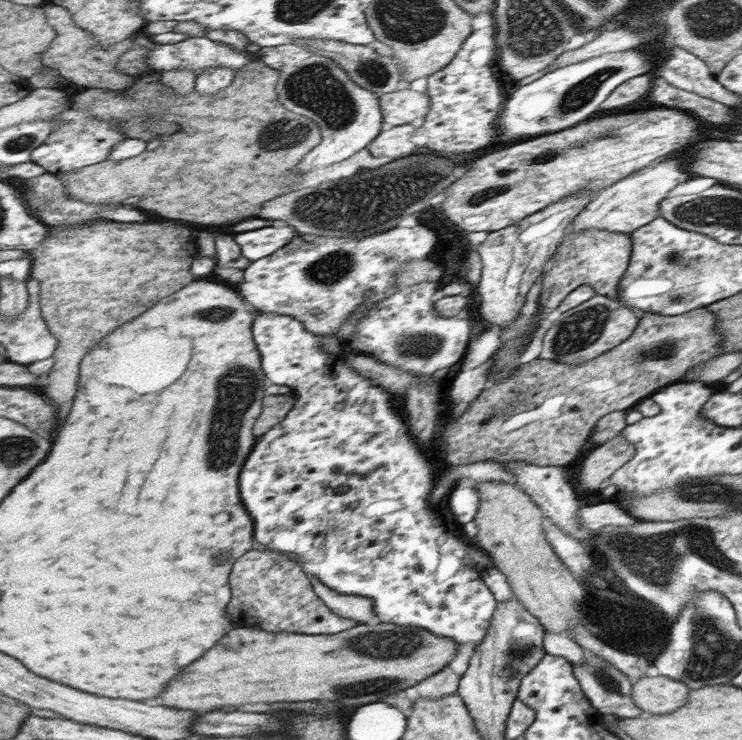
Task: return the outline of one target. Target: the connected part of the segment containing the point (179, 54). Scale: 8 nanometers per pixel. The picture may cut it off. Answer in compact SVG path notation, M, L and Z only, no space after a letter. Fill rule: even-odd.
M190 37L184 42L176 44L162 45L159 49L154 49L152 55L148 57L148 74L159 74L160 72L170 72L170 70L194 70L200 77L208 68L216 68L216 66L226 66L226 68L234 68L234 70L242 69L250 64L252 58L248 54L244 54L242 50L236 50L230 44L224 42L216 42L212 38L206 37Z

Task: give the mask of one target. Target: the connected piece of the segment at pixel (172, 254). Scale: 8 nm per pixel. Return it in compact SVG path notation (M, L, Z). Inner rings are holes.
M96 220L77 226L56 226L50 232L50 236L42 242L40 248L32 250L34 256L32 277L42 282L43 308L45 318L49 322L49 328L57 336L60 343L55 353L57 364L51 371L43 391L52 399L56 407L64 406L66 402L74 400L80 390L80 370L86 356L102 342L110 337L110 334L120 328L126 322L132 322L134 318L140 318L144 312L148 312L152 306L172 294L178 292L178 288L186 288L194 282L192 264L198 252L196 238L190 228L186 226L162 226L162 224L126 224L112 220ZM178 258L188 258L188 270L190 274L184 274L178 280Z

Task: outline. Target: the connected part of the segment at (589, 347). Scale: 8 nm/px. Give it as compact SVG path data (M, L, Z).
M597 295L585 304L564 312L542 338L539 357L561 364L580 365L619 346L636 331L640 314L621 306L617 300L606 295Z

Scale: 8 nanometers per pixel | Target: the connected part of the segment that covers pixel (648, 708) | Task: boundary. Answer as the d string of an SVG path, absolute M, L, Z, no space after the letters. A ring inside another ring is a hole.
M654 673L634 682L632 700L646 715L673 713L689 700L686 683Z

